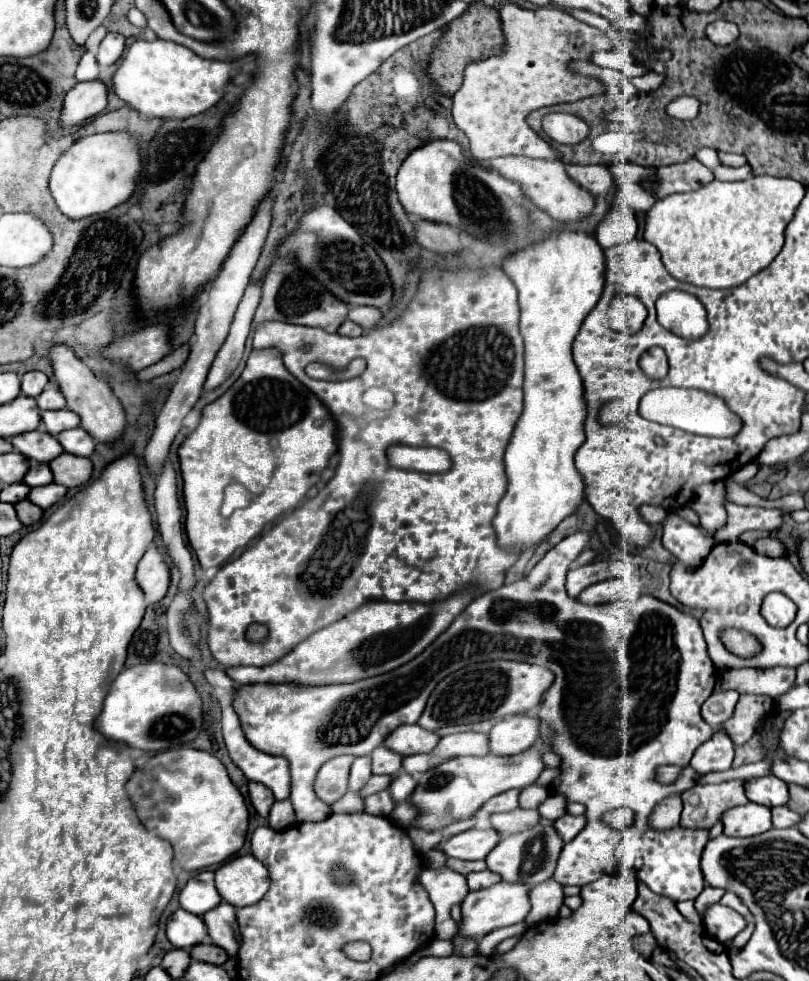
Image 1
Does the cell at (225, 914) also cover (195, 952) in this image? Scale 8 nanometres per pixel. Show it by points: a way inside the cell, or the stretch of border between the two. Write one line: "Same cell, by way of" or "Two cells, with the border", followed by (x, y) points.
Two cells, with the border (208, 940), (211, 941), (214, 945), (218, 945), (218, 947), (224, 949), (224, 951), (226, 951), (226, 953), (229, 955), (229, 957)

